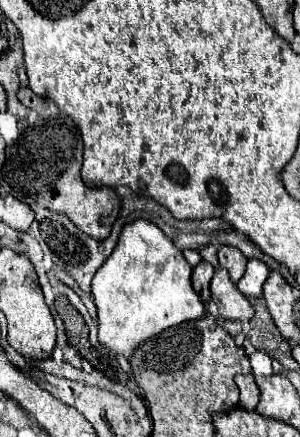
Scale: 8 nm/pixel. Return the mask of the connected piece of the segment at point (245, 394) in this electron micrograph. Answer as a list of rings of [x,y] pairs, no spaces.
[[[236,375],[236,385],[240,387],[240,407],[254,411],[260,403],[260,389],[252,375]]]

